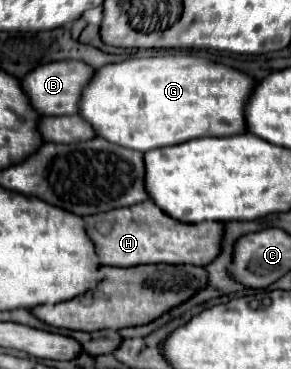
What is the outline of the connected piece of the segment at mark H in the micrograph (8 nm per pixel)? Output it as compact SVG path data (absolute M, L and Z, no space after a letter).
M143 201L131 207L113 209L109 213L97 213L83 217L85 231L91 237L99 265L133 267L145 263L169 263L169 265L207 265L211 263L221 245L223 223L179 223L165 217L151 201Z

